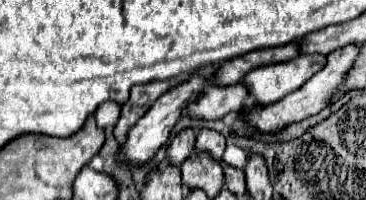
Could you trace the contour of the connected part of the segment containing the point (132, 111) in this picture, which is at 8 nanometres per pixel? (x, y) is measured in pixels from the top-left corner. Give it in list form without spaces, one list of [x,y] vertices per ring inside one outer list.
[[[183,78],[177,80],[165,80],[165,82],[151,82],[151,84],[141,84],[139,88],[131,90],[131,98],[123,104],[121,118],[115,126],[115,140],[119,144],[125,144],[127,132],[137,124],[137,120],[151,108],[151,104],[169,88],[179,84]]]

